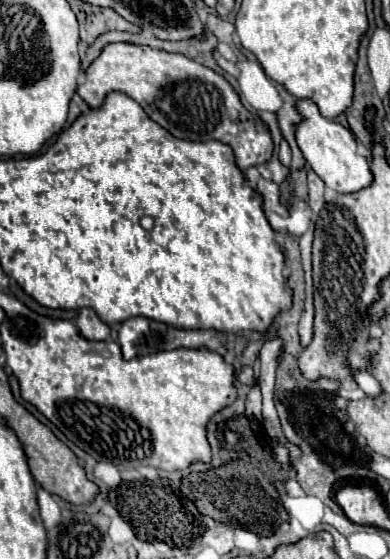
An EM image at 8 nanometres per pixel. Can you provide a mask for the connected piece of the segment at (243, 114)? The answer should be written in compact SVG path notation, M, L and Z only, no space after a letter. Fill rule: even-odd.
M110 43L102 49L100 57L86 71L78 95L92 107L100 107L104 97L112 91L132 97L158 125L166 127L178 139L190 141L222 141L234 149L236 165L246 171L248 167L264 165L270 161L274 141L268 125L254 113L246 111L232 85L216 71L184 57L152 47ZM202 99L202 111L200 111Z

